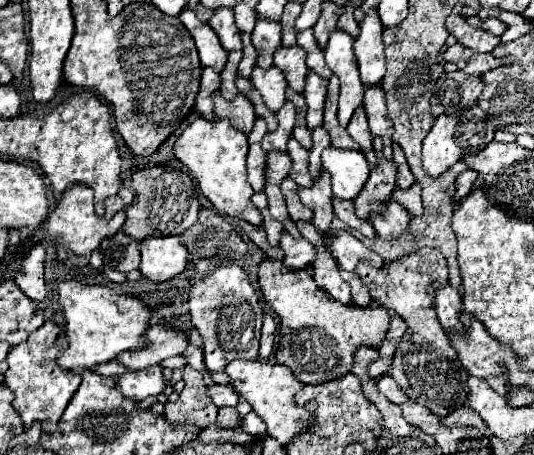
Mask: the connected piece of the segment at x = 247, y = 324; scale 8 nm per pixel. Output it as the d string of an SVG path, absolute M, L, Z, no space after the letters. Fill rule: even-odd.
M217 267L189 289L189 315L203 337L205 367L223 371L233 359L257 359L263 309L249 275L241 267Z

